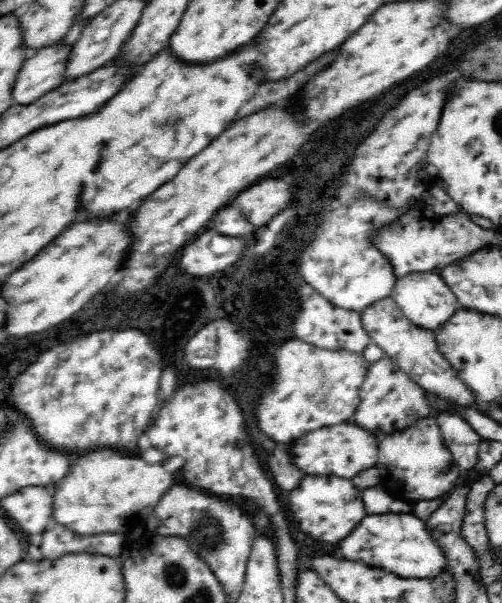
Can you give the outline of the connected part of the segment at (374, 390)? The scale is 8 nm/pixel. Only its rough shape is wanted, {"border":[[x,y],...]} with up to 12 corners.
{"border":[[388,354],[369,362],[353,420],[402,431],[441,412]]}

